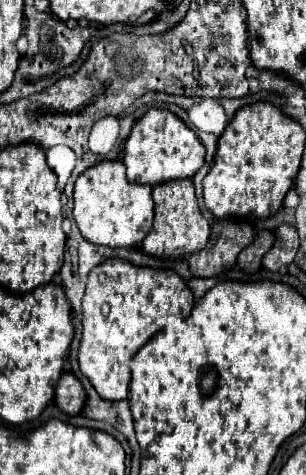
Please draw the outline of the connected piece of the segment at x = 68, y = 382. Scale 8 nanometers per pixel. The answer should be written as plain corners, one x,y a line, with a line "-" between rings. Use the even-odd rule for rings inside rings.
65,372
57,384
55,390
55,404
65,412
65,414
79,414
85,404
85,390
81,382
71,374

